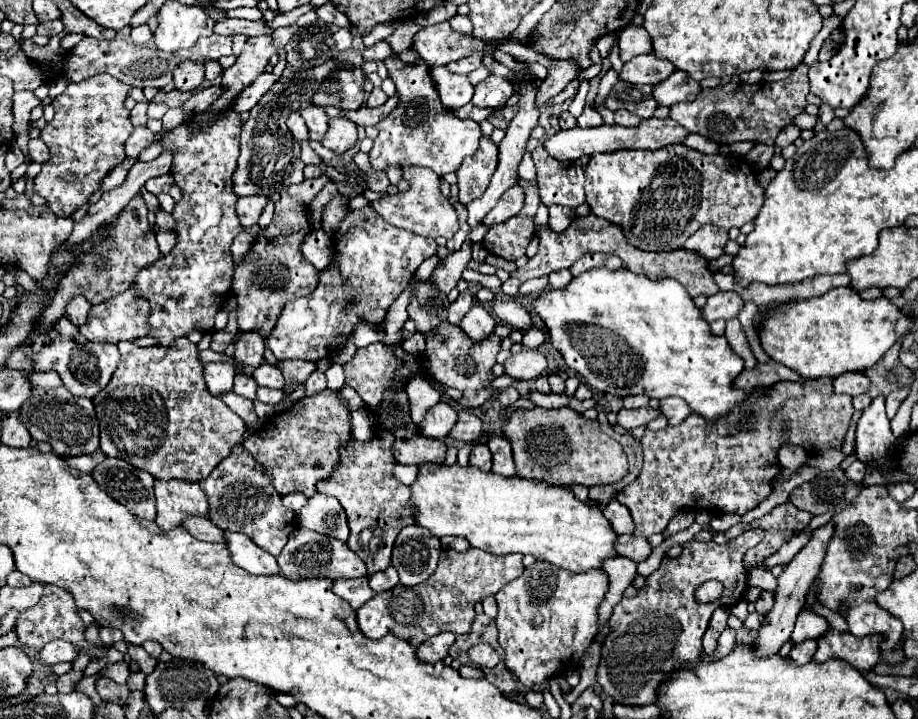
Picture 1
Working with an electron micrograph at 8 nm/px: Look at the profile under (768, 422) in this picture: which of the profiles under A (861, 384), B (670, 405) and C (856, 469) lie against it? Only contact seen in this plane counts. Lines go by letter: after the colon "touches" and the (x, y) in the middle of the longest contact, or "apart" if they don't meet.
A: touches (839, 393)
B: touches (681, 422)
C: apart

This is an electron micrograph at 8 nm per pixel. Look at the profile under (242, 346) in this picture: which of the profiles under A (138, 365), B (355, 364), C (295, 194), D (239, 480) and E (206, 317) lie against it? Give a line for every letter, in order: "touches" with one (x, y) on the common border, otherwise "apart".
A: apart
B: apart
C: touches (256, 332)
D: apart
E: apart

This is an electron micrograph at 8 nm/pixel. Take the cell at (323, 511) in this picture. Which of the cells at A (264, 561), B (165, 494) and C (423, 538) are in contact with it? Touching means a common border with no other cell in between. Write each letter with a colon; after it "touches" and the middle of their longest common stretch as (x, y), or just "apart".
A: apart
B: apart
C: apart

